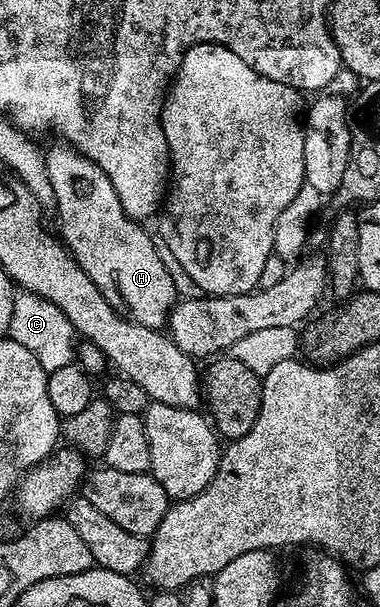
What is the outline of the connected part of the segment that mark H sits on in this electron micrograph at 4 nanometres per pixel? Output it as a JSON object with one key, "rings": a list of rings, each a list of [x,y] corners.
{"rings":[[[55,143],[51,150],[46,150],[45,158],[48,171],[49,181],[53,185],[53,195],[56,196],[56,209],[54,216],[59,217],[58,236],[64,245],[67,246],[67,252],[75,258],[76,263],[85,271],[85,275],[89,275],[89,279],[93,279],[93,283],[97,283],[97,291],[101,291],[101,295],[105,295],[105,299],[109,303],[109,307],[113,307],[113,311],[126,314],[130,320],[136,321],[141,327],[149,327],[150,329],[162,330],[168,324],[171,311],[177,304],[177,294],[173,279],[169,279],[169,271],[165,271],[165,263],[161,263],[161,258],[157,255],[157,250],[153,247],[153,239],[148,230],[143,230],[138,220],[131,217],[125,211],[125,207],[121,207],[121,199],[117,199],[117,191],[113,191],[113,183],[109,183],[109,179],[105,175],[105,171],[101,171],[101,167],[97,167],[89,159],[85,159],[75,149],[66,143]]]}

